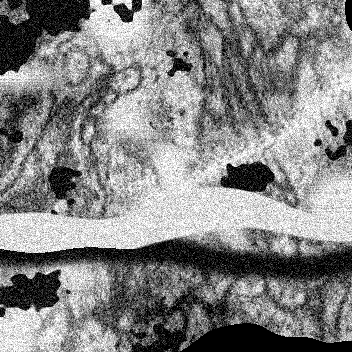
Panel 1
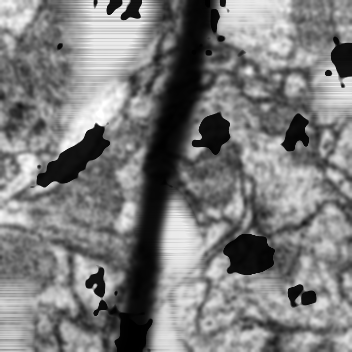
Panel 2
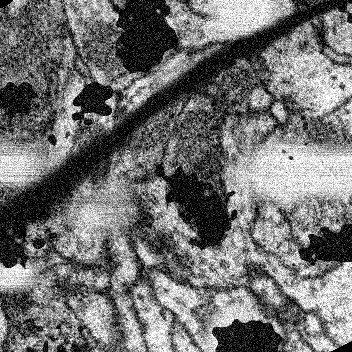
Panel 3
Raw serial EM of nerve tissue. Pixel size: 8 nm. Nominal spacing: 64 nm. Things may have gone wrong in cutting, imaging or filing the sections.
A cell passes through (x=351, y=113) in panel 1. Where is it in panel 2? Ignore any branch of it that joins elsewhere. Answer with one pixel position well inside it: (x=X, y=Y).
(x=327, y=137)

